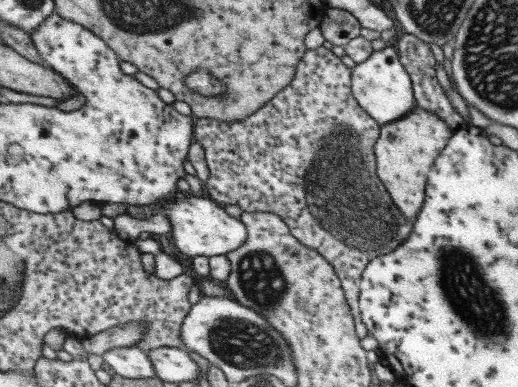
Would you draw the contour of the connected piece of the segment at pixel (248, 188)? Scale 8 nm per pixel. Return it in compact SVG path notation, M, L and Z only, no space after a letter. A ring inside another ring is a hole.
M310 49L302 59L295 79L274 100L270 100L259 113L242 121L199 118L195 125L198 142L202 143L207 156L211 176L205 182L210 198L222 205L238 205L243 212L270 212L282 217L290 231L306 246L318 250L334 264L341 277L346 298L356 320L357 334L364 339L371 335L362 321L361 282L367 265L376 257L394 251L394 247L405 243L412 233L412 223L394 203L389 190L377 171L376 144L381 136L381 125L358 102L353 95L353 68L342 63L330 49ZM308 163L316 163L316 173L308 175L308 199L316 205L310 213L306 205L306 171Z

